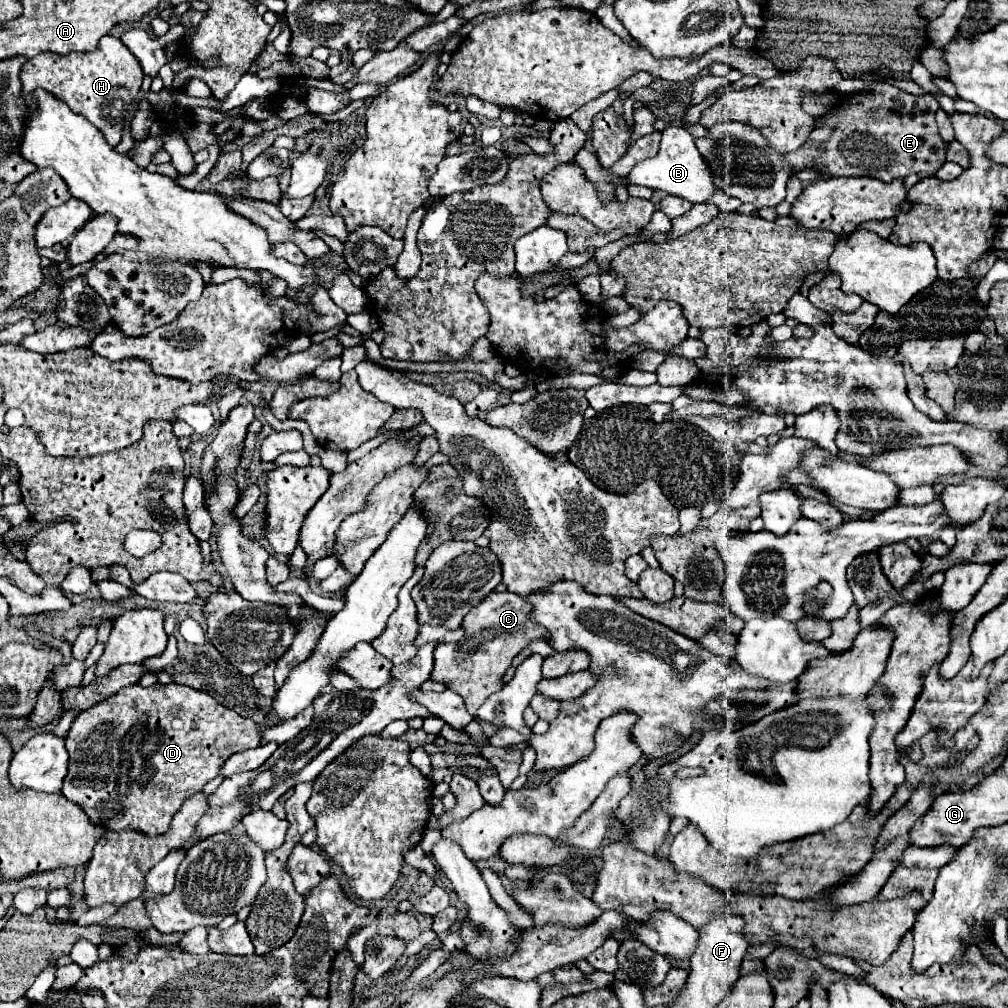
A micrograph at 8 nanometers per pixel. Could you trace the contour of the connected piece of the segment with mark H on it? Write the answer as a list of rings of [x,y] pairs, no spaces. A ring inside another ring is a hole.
[[[104,36],[94,52],[72,52],[68,56],[44,52],[28,60],[20,72],[22,96],[28,102],[30,110],[38,108],[32,92],[42,88],[58,100],[66,102],[72,112],[82,114],[86,120],[90,120],[104,134],[110,146],[116,146],[122,140],[124,124],[130,124],[138,112],[138,92],[142,78],[144,74],[138,60],[114,36]]]

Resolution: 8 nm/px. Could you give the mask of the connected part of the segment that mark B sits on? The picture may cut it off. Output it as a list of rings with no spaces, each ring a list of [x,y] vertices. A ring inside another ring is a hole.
[[[668,126],[662,132],[660,152],[654,158],[646,158],[646,160],[638,162],[628,174],[628,184],[646,186],[652,190],[662,190],[666,194],[686,198],[694,204],[706,202],[716,190],[716,186],[712,182],[712,174],[710,174],[704,158],[698,154],[698,148],[694,144],[694,136],[690,136],[682,126]]]

